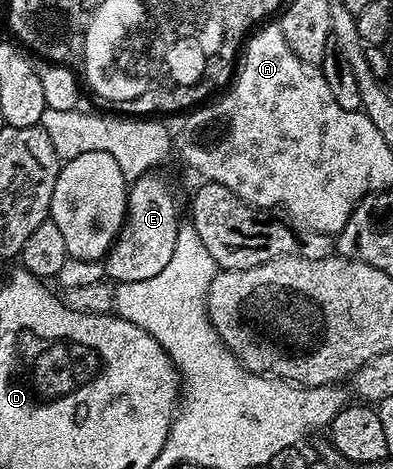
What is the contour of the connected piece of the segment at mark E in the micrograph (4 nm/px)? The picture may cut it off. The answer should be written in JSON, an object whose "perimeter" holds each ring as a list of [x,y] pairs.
{"perimeter":[[[151,171],[138,177],[129,186],[126,198],[126,218],[118,238],[104,258],[105,276],[111,282],[136,283],[140,279],[152,279],[152,275],[160,275],[172,259],[172,251],[176,247],[178,227],[184,213],[178,210],[178,201],[170,190],[170,185],[157,172]]]}

